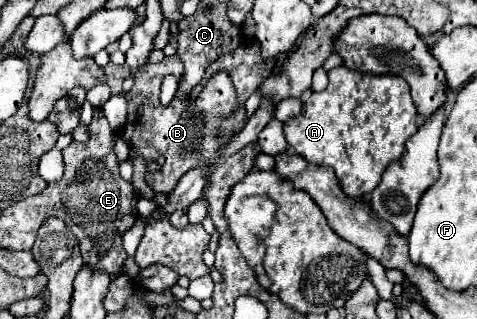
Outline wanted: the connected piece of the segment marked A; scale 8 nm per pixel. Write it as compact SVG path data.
M337 67L337 69L331 69L331 71L329 71L329 85L327 85L327 89L321 91L321 93L313 93L313 103L307 101L307 103L303 105L301 115L295 117L295 119L291 119L289 123L285 123L283 133L285 133L287 143L293 147L293 151L295 151L297 155L301 155L303 159L307 159L309 163L315 163L315 165L329 165L329 167L333 167L333 169L335 169L335 175L337 175L337 179L339 179L339 183L341 183L341 187L343 187L343 193L345 193L347 197L361 197L363 193L371 193L371 191L381 183L381 175L383 175L383 171L387 169L387 165L403 155L403 151L405 151L405 141L407 141L411 135L417 133L417 109L415 109L415 105L413 105L413 101L411 101L409 85L407 85L407 81L405 81L403 77L397 77L397 75L369 75L369 73L351 71L351 69L347 69L347 67Z

